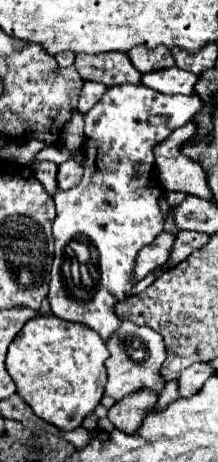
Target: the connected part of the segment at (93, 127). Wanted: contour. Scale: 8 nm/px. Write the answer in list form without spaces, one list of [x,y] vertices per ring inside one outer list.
[[[120,84],[120,86],[112,86],[106,90],[106,94],[100,98],[100,102],[84,116],[84,176],[82,176],[82,182],[72,188],[72,190],[60,190],[56,196],[54,196],[54,204],[56,204],[56,220],[52,224],[52,236],[56,240],[54,244],[54,262],[52,262],[52,280],[50,280],[50,294],[48,294],[48,300],[50,300],[50,306],[52,306],[52,314],[62,318],[62,320],[68,320],[72,322],[72,318],[78,318],[78,322],[82,322],[84,326],[96,330],[100,334],[100,338],[108,338],[118,326],[120,326],[120,320],[116,318],[114,314],[114,304],[118,300],[124,300],[126,298],[126,292],[132,290],[132,268],[134,268],[134,258],[138,254],[138,250],[150,242],[154,242],[154,238],[162,232],[162,226],[164,226],[164,214],[158,206],[158,200],[162,196],[162,189],[156,182],[154,177],[154,146],[164,142],[176,128],[184,126],[186,122],[192,120],[194,114],[198,114],[196,110],[202,110],[202,100],[192,94],[192,96],[168,96],[168,94],[160,94],[148,86],[142,86],[142,84]]]

